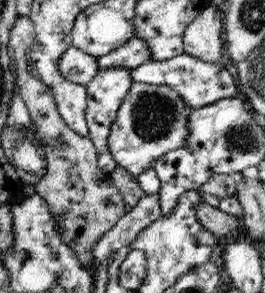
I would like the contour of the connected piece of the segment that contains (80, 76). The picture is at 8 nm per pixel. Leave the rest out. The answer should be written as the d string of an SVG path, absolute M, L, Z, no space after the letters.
M71 47L59 58L59 71L65 79L74 84L86 86L101 70L96 68L96 56L91 56L77 47Z

